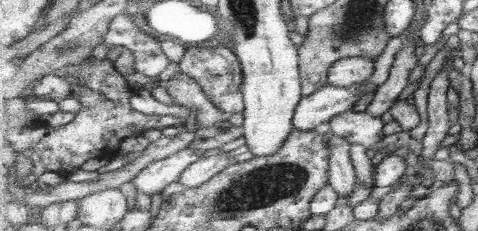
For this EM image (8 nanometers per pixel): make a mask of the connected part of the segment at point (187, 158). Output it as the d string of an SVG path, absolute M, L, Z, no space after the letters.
M188 147L178 152L178 154L150 164L132 181L136 192L152 196L158 193L161 194L171 182L179 180L187 166L202 158L200 156L203 152L204 150Z

